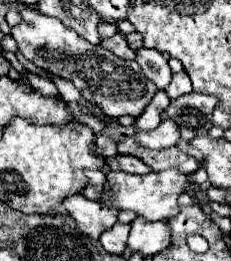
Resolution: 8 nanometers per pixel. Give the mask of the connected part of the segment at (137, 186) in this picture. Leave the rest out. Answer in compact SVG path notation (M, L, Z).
M165 169L159 173L147 173L147 175L129 175L129 173L115 173L109 171L107 175L107 187L103 191L101 203L117 207L117 209L133 209L141 217L149 221L161 221L171 219L179 213L179 197L187 193L187 189L195 183L193 173L185 175L179 169Z

